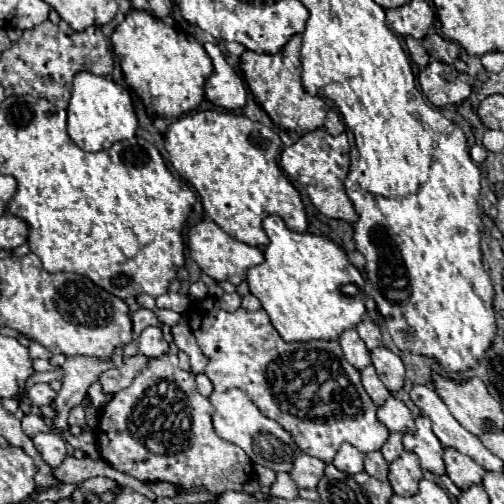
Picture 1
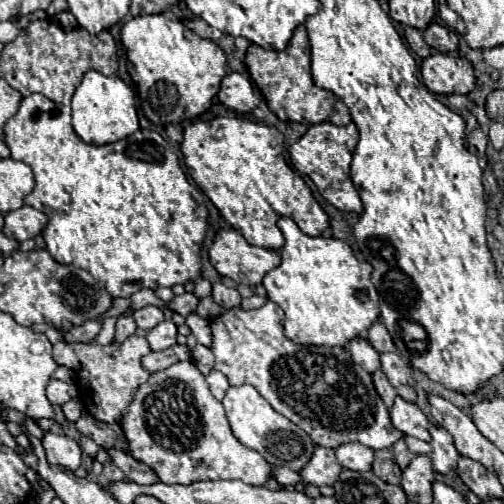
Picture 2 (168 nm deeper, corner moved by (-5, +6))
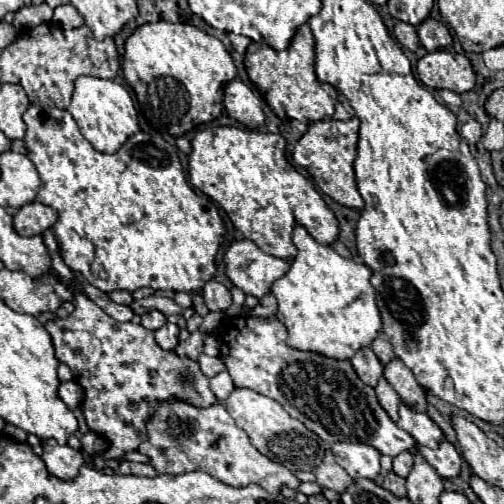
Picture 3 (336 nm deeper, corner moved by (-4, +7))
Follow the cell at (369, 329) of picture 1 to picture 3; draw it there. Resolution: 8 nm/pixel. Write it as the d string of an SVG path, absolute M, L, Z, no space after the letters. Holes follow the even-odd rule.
M378 335L378 337L372 341L372 351L374 351L376 357L382 361L382 365L386 365L388 361L394 359L392 345L390 345L390 341L386 341L382 335Z

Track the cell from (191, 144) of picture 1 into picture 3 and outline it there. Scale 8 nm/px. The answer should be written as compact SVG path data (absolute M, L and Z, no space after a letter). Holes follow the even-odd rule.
M204 127L198 129L192 137L192 153L190 153L190 183L200 189L204 195L208 195L214 203L218 203L236 229L242 231L242 235L250 241L254 241L264 253L290 259L294 257L294 245L290 241L290 233L294 225L306 227L306 231L316 239L322 241L322 245L332 245L338 237L338 221L334 213L326 207L318 191L314 189L312 181L304 175L300 175L284 155L286 141L282 135L270 133L270 131L258 131L258 129L246 129L246 127Z

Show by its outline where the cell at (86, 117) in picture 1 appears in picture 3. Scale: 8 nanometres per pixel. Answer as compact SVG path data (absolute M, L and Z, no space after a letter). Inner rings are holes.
M78 77L68 111L76 119L80 133L86 137L86 141L90 141L92 147L100 153L116 153L122 147L122 143L138 131L136 107L130 93L124 85L110 79Z

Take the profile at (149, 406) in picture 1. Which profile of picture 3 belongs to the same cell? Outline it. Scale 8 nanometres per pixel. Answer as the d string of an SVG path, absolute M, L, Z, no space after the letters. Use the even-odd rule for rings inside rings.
M168 399L154 405L154 417L146 421L148 437L138 445L138 451L150 459L150 465L162 475L182 475L190 471L204 471L226 485L242 487L256 483L270 493L278 493L282 485L298 487L292 471L268 459L250 445L248 435L236 427L222 403L210 407L194 407L182 399Z

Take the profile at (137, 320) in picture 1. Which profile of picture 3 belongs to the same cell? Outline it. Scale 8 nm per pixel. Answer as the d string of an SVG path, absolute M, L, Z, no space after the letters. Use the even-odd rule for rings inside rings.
M148 311L148 313L142 315L142 325L144 325L146 329L156 331L156 329L160 329L164 323L166 323L166 319L164 319L164 315L162 315L160 311Z

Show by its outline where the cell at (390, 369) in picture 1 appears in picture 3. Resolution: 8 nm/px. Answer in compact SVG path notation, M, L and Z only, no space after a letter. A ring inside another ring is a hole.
M392 359L384 367L384 377L396 389L404 405L414 411L426 411L426 391L416 383L412 371L400 359Z

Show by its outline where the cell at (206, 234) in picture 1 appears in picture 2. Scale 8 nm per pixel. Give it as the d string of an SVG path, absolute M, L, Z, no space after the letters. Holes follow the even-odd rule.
M221 230L215 236L215 242L209 250L209 258L211 258L211 264L215 266L215 270L221 276L231 278L237 284L247 284L251 288L255 288L269 270L279 266L279 252L257 248L257 246L249 244L237 230Z

